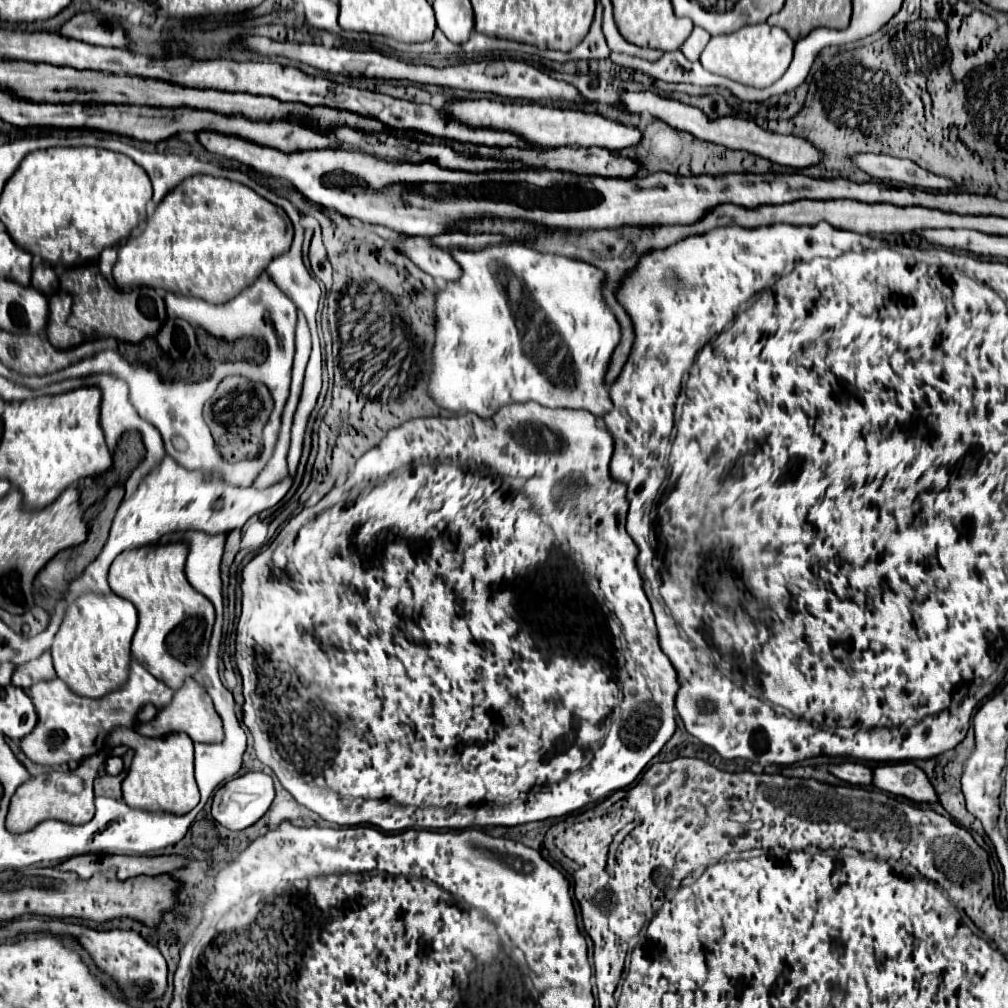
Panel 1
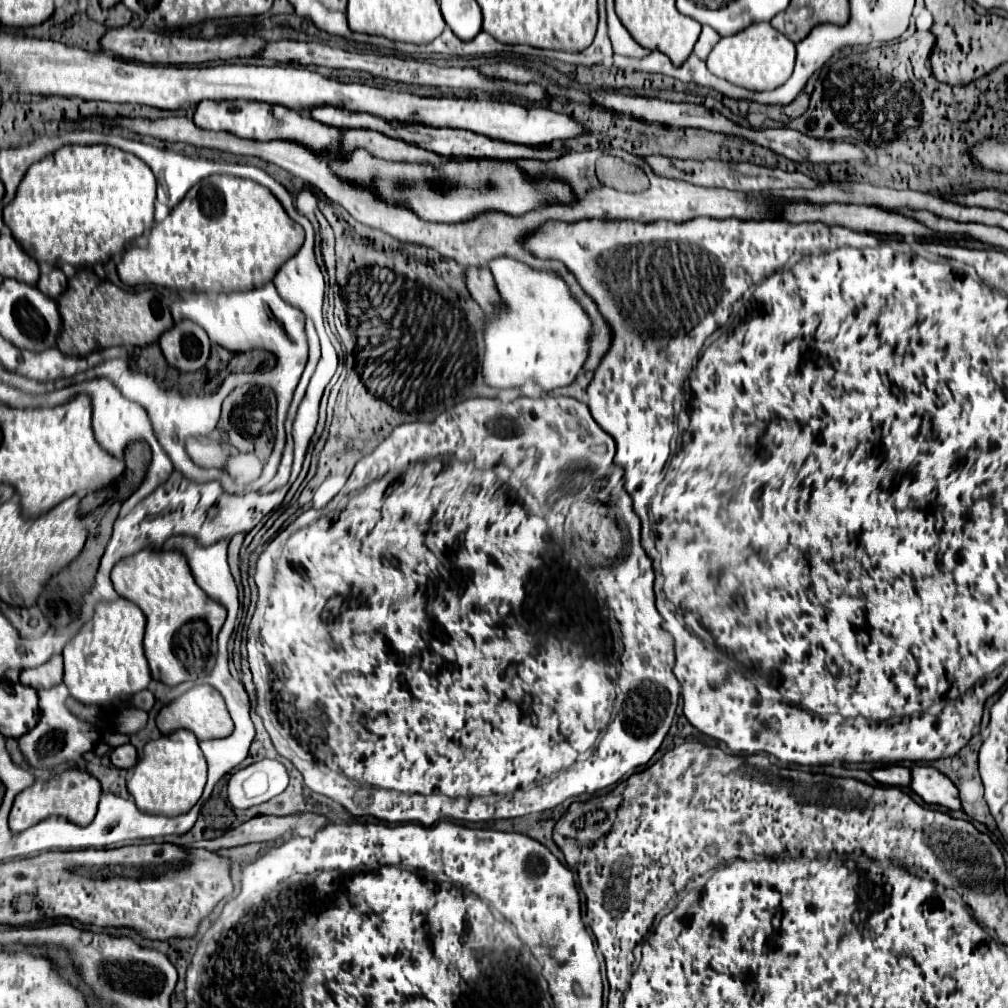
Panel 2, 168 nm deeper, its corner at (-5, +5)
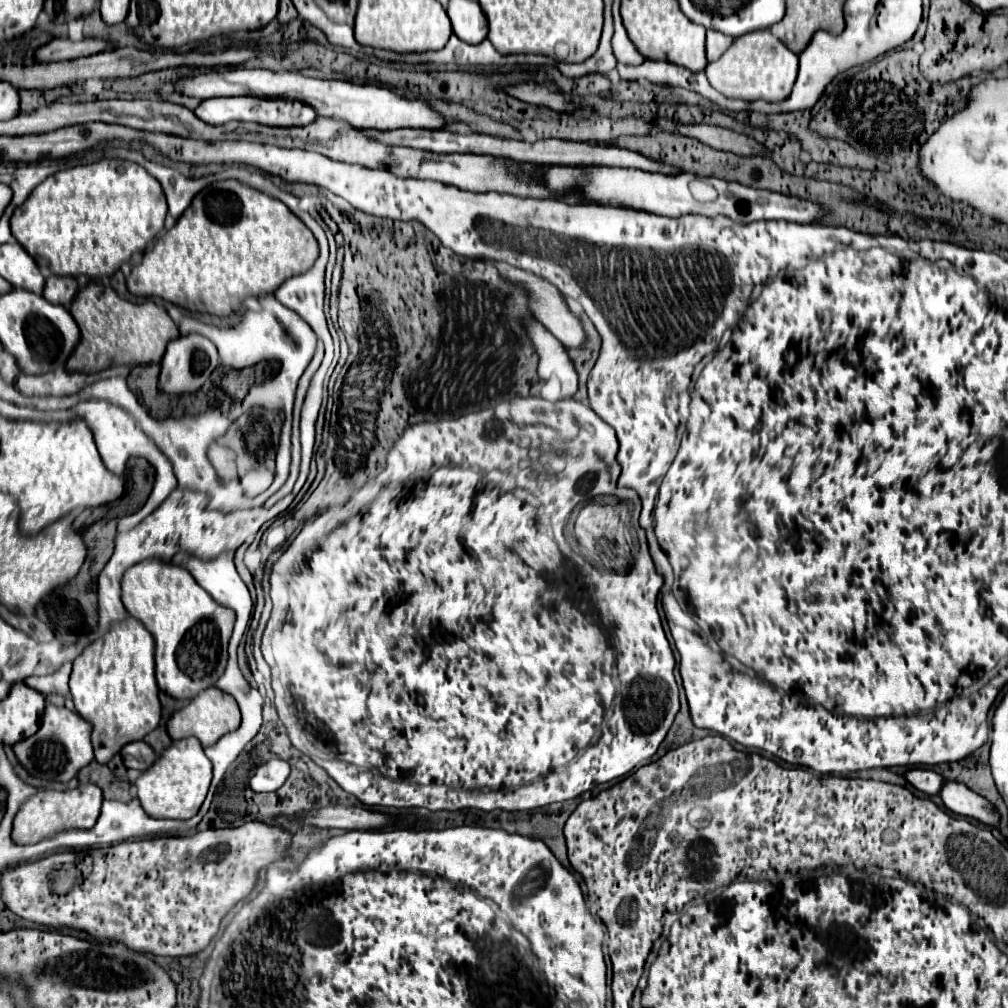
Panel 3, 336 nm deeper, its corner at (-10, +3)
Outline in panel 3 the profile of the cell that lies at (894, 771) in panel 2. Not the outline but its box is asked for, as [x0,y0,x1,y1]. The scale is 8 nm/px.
[904,769,944,795]

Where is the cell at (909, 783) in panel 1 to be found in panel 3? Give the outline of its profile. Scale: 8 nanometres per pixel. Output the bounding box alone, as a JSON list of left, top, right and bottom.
[938,781,998,825]

